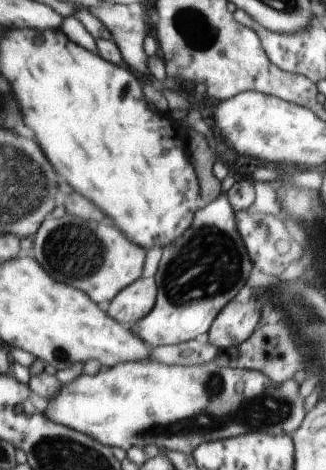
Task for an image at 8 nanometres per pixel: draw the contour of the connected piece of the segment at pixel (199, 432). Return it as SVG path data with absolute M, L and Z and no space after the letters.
M145 359L135 362L122 362L111 368L102 368L99 373L95 373L95 375L79 375L79 377L73 379L71 383L63 385L62 389L47 401L47 409L45 409L44 417L49 419L49 422L57 423L58 425L69 427L74 431L83 433L90 439L96 440L98 443L104 444L109 448L119 447L127 452L132 447L144 450L145 447L149 447L149 445L155 445L161 452L169 449L186 454L193 454L198 446L206 442L233 438L234 436L241 436L249 434L250 432L264 432L265 434L278 435L297 431L299 425L301 425L301 421L303 421L303 417L305 417L305 409L303 409L303 399L299 397L299 385L293 381L293 378L275 384L259 371L224 367L223 365L217 364L214 360L195 366L183 366L165 365L165 363Z

